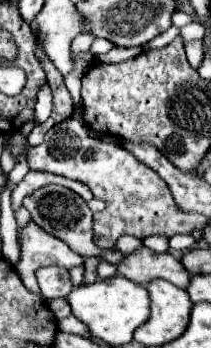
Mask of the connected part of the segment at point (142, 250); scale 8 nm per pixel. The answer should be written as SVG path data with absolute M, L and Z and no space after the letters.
M139 247L119 263L119 273L135 283L147 285L153 279L165 279L181 289L187 289L191 273L171 253L153 253L147 247Z

